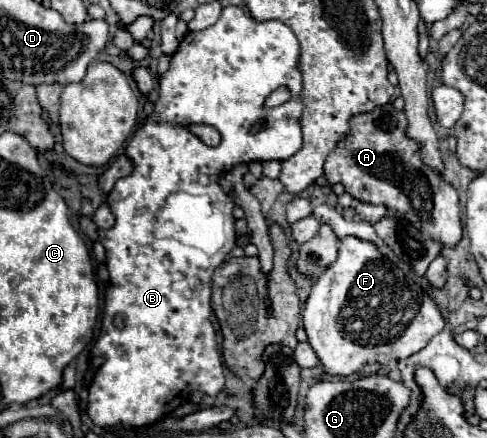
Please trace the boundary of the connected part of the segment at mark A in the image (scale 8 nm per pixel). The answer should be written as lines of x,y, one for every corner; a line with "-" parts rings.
391,103
351,119
351,131
327,155
325,177
329,185
343,183
345,191
361,203
385,205
411,219
441,245
457,245
461,239
459,197
439,171
431,169
419,153
419,143
407,137
407,117

